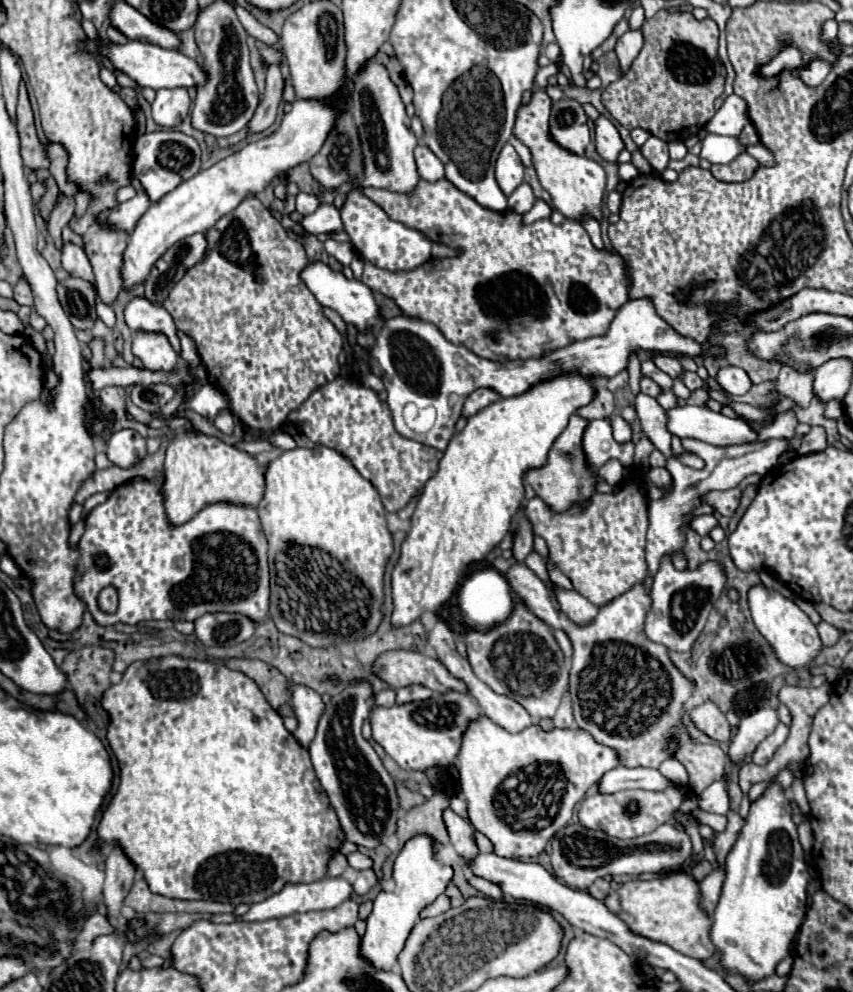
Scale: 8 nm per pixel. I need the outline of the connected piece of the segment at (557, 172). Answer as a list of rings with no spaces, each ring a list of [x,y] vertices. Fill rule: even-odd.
[[[534,91],[532,99],[528,103],[522,103],[518,113],[516,113],[516,123],[514,123],[514,137],[518,137],[532,153],[532,163],[538,173],[538,179],[542,187],[552,195],[554,207],[566,217],[566,219],[580,219],[584,213],[594,215],[598,221],[602,217],[602,195],[606,187],[606,175],[604,169],[584,157],[576,155],[564,147],[560,147],[552,135],[550,135],[550,97],[546,91]]]

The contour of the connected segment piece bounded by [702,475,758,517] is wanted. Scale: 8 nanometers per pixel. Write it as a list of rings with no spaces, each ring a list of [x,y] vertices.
[[[750,475],[746,477],[740,485],[736,485],[734,489],[728,491],[710,491],[706,495],[702,495],[702,503],[710,505],[714,511],[718,511],[720,515],[732,515],[740,503],[740,493],[748,483],[758,483],[758,475]]]

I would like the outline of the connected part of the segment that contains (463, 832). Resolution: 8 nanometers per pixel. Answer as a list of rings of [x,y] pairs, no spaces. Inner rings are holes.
[[[452,809],[444,811],[444,823],[446,823],[448,835],[450,835],[450,841],[456,849],[456,853],[464,861],[472,863],[474,857],[480,853],[476,847],[476,841],[474,841],[474,827],[466,819],[458,817]]]

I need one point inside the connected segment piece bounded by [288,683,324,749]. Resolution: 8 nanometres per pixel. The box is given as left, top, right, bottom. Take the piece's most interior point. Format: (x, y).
(307, 704)

